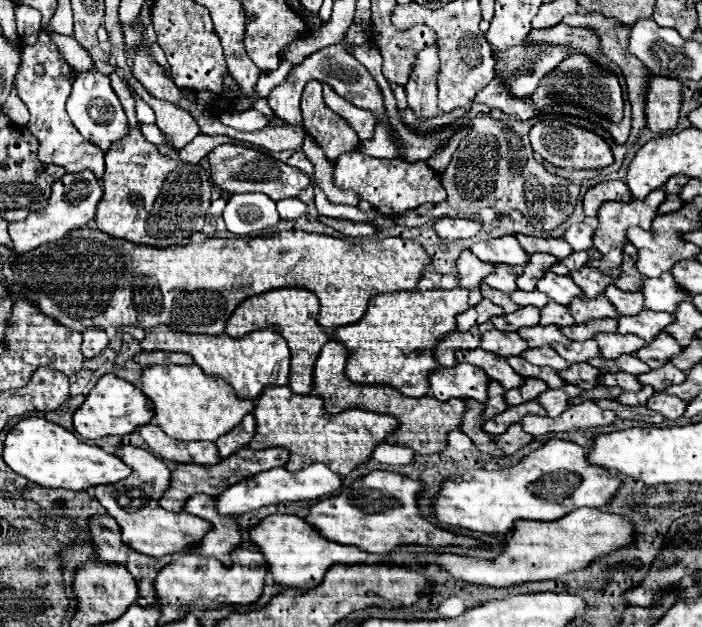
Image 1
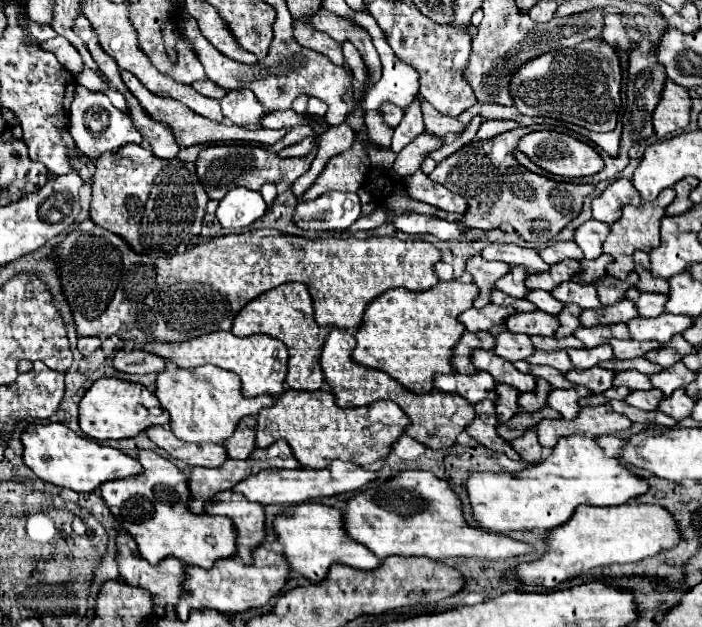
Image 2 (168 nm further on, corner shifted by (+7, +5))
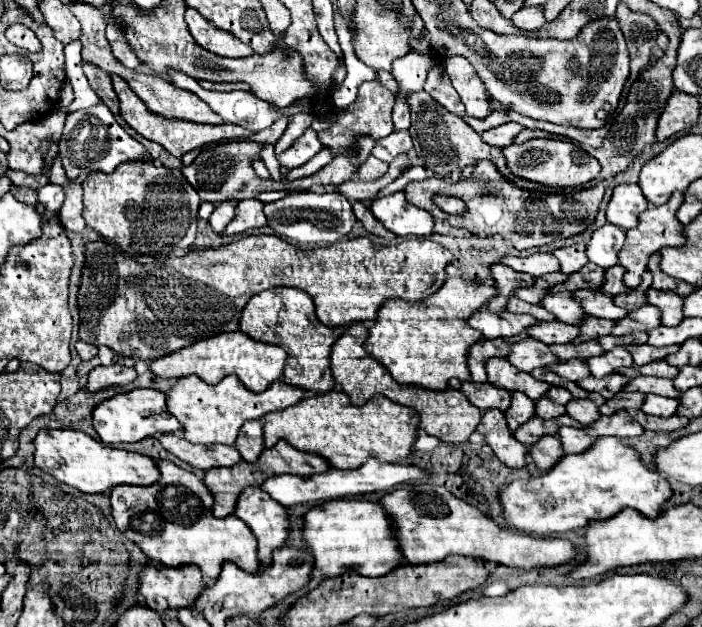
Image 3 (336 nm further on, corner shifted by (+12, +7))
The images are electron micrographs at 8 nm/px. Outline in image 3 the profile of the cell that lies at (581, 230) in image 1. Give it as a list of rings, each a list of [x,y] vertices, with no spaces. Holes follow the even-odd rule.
[[[602,225],[600,229],[596,229],[586,245],[586,257],[588,261],[600,265],[600,267],[612,267],[618,263],[616,253],[620,251],[624,243],[624,231],[618,229],[616,225]]]

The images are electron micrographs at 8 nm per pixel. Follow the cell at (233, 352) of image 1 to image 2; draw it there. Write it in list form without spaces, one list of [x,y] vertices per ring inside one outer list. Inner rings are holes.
[[[231,331],[221,333],[207,333],[195,337],[185,343],[149,343],[145,351],[159,355],[177,367],[193,369],[201,365],[217,365],[221,369],[233,371],[241,377],[243,395],[257,397],[257,395],[281,395],[285,389],[285,375],[287,375],[287,347],[273,337],[267,335],[251,335],[251,337],[237,337]]]

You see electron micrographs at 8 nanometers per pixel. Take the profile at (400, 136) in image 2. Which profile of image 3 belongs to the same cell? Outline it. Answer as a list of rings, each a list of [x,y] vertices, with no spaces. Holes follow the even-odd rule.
[[[394,131],[384,139],[376,141],[376,147],[372,149],[372,155],[390,163],[400,153],[410,153],[412,149],[412,137],[408,131]]]

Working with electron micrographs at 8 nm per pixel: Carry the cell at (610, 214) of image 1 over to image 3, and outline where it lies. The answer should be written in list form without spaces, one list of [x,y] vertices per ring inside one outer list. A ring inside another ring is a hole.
[[[672,193],[668,203],[660,205],[660,207],[648,207],[644,213],[640,213],[640,221],[638,221],[638,227],[626,231],[626,241],[618,253],[618,259],[620,259],[620,265],[626,269],[622,281],[626,287],[636,287],[640,285],[640,277],[642,273],[646,271],[646,263],[648,263],[648,257],[652,253],[656,253],[660,247],[680,247],[684,245],[684,237],[682,237],[682,223],[676,221],[676,209],[680,207],[680,201],[684,199],[682,193]]]

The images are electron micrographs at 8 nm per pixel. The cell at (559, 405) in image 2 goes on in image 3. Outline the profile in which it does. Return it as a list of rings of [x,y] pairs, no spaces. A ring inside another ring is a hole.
[[[572,399],[572,401],[566,405],[566,413],[568,413],[572,419],[576,419],[580,425],[588,425],[588,423],[592,423],[596,417],[600,417],[598,407],[600,407],[600,403],[592,401],[592,399]]]

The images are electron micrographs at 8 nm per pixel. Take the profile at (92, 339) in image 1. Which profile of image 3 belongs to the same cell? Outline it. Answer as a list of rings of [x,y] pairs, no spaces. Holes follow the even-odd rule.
[[[78,341],[78,343],[76,343],[76,351],[78,351],[78,355],[80,355],[82,361],[88,361],[88,359],[92,359],[92,357],[98,353],[98,349],[96,349],[94,345],[84,343],[84,341]]]

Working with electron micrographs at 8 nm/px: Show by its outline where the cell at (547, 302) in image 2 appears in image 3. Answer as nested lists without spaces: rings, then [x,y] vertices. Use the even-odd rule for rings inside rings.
[[[548,293],[542,297],[540,305],[564,323],[576,323],[584,317],[584,309],[570,297],[570,293]]]

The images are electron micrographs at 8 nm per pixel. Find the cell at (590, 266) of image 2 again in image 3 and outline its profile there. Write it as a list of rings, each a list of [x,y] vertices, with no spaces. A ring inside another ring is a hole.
[[[614,265],[614,267],[606,269],[604,285],[599,290],[606,289],[610,295],[618,295],[618,293],[628,291],[628,287],[622,283],[622,275],[624,275],[624,267],[622,265]]]

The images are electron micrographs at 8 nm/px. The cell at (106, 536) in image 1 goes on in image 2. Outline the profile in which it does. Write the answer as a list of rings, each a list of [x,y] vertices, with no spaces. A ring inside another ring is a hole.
[[[125,533],[117,535],[117,547],[119,547],[119,571],[121,571],[121,577],[123,577],[123,581],[127,585],[143,587],[145,591],[149,591],[153,601],[155,601],[155,605],[159,605],[159,607],[177,605],[179,603],[181,583],[185,581],[185,563],[181,563],[177,557],[167,557],[159,565],[151,565],[137,551],[137,543],[129,535],[125,535]]]

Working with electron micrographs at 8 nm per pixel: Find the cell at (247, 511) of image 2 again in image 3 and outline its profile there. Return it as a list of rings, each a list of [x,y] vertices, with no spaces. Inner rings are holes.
[[[250,486],[240,493],[234,515],[252,529],[258,539],[260,567],[268,567],[272,563],[272,551],[282,547],[288,537],[286,507],[272,501],[262,489]]]

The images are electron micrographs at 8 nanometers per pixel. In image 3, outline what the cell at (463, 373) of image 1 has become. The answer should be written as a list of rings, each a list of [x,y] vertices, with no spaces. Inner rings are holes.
[[[452,379],[450,387],[462,391],[468,397],[468,401],[472,405],[476,405],[478,409],[482,409],[482,411],[486,411],[490,407],[496,407],[496,409],[502,411],[502,409],[506,409],[510,405],[510,391],[496,389],[494,385],[488,385],[488,383]]]

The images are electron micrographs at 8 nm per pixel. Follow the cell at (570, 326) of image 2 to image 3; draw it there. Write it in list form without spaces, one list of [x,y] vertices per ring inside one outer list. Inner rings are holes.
[[[586,315],[582,319],[582,323],[578,325],[580,335],[574,341],[580,343],[580,341],[588,341],[588,339],[598,339],[602,335],[610,335],[612,327],[614,327],[614,321],[604,321],[604,319],[596,319],[592,315]]]

